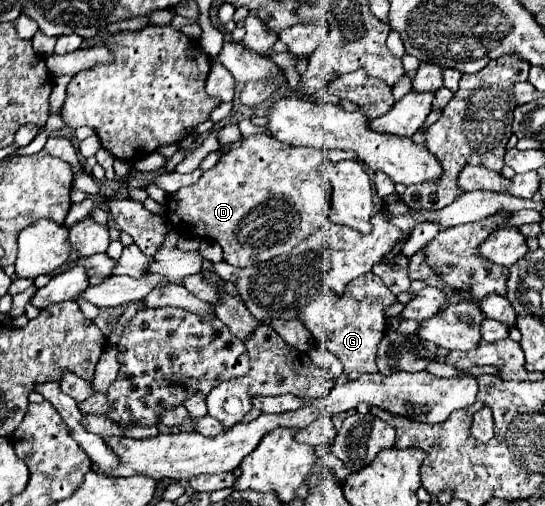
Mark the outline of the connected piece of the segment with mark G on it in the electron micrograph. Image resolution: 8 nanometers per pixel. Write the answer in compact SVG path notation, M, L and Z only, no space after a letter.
M373 274L359 276L345 288L341 296L335 294L319 294L307 306L299 312L299 320L311 330L313 338L325 346L329 352L333 352L345 366L345 374L355 380L361 374L377 372L375 366L375 354L377 344L385 336L385 306L397 302L395 294Z

